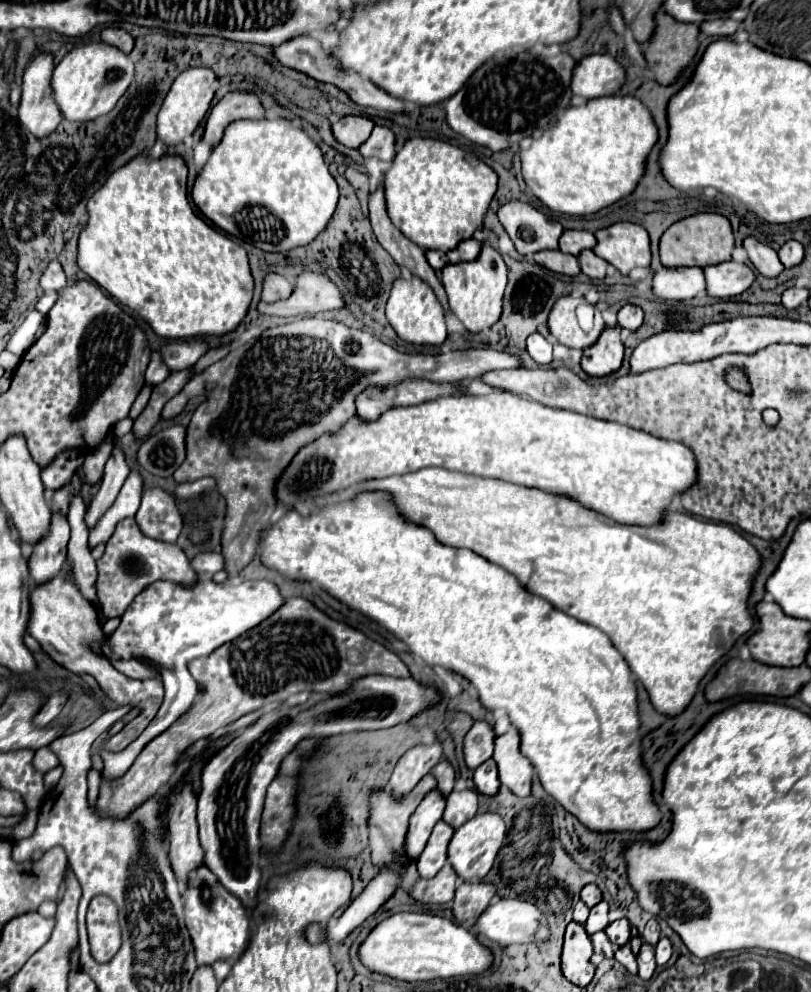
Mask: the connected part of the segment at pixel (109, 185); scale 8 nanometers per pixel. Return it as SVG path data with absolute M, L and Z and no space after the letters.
M162 157L162 159L132 159L132 163L126 163L124 167L116 169L112 177L104 183L104 187L88 201L88 223L80 233L78 239L78 267L92 277L100 287L104 287L120 305L126 305L128 309L136 311L138 317L150 325L150 329L164 339L198 339L198 337L222 337L230 331L234 331L242 319L246 317L252 297L254 297L254 277L250 273L248 255L246 251L228 239L224 233L218 233L214 227L210 227L206 221L202 221L194 209L188 203L188 191L186 191L186 163L182 157Z

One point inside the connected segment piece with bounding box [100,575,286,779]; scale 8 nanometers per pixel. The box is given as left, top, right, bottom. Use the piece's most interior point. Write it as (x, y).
(167, 625)

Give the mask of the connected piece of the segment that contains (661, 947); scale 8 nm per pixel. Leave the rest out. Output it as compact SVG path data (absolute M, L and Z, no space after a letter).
M660 937L658 945L656 945L656 963L658 965L664 965L672 955L672 947L670 947L670 941L668 937Z

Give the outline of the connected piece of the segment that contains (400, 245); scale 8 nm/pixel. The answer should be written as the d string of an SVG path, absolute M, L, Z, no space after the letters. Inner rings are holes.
M382 185L370 195L370 223L374 229L376 239L380 241L380 245L392 255L392 259L396 261L396 265L406 267L412 275L420 277L422 281L426 281L432 291L436 293L438 301L442 303L446 315L450 313L448 309L448 301L446 301L446 293L442 283L438 281L434 269L428 265L426 257L424 257L424 249L416 247L412 241L408 241L388 219L386 207L384 207L384 191Z

